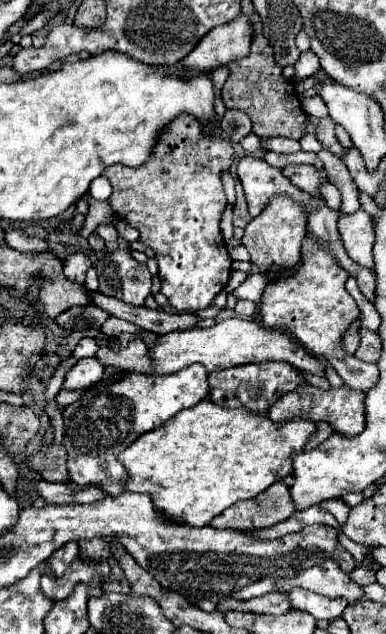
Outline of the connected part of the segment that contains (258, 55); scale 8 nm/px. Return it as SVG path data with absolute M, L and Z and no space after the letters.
M262 34L252 38L252 50L246 58L232 62L230 78L222 88L222 100L226 108L242 110L252 120L252 132L260 138L292 138L300 140L308 128L308 114L302 110L300 100L296 96L296 86L292 80L282 76L282 68L274 60L274 50L268 38Z

